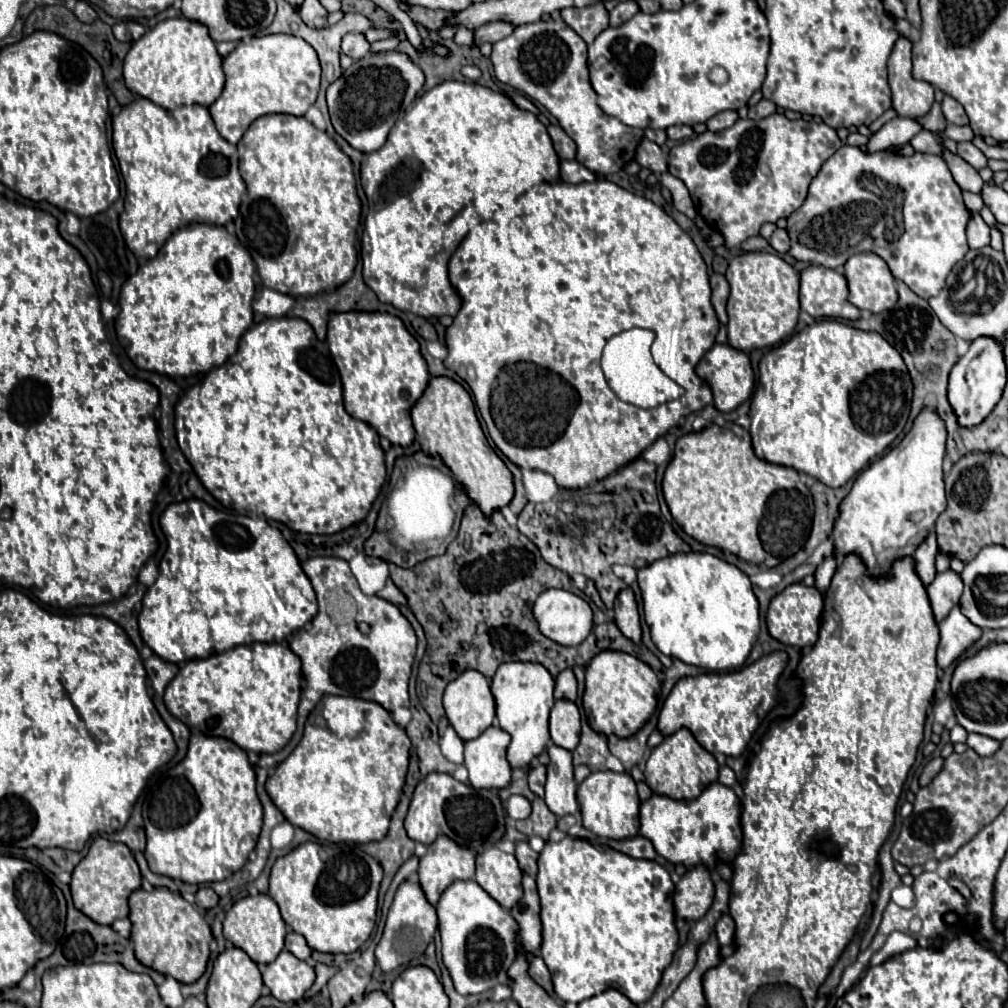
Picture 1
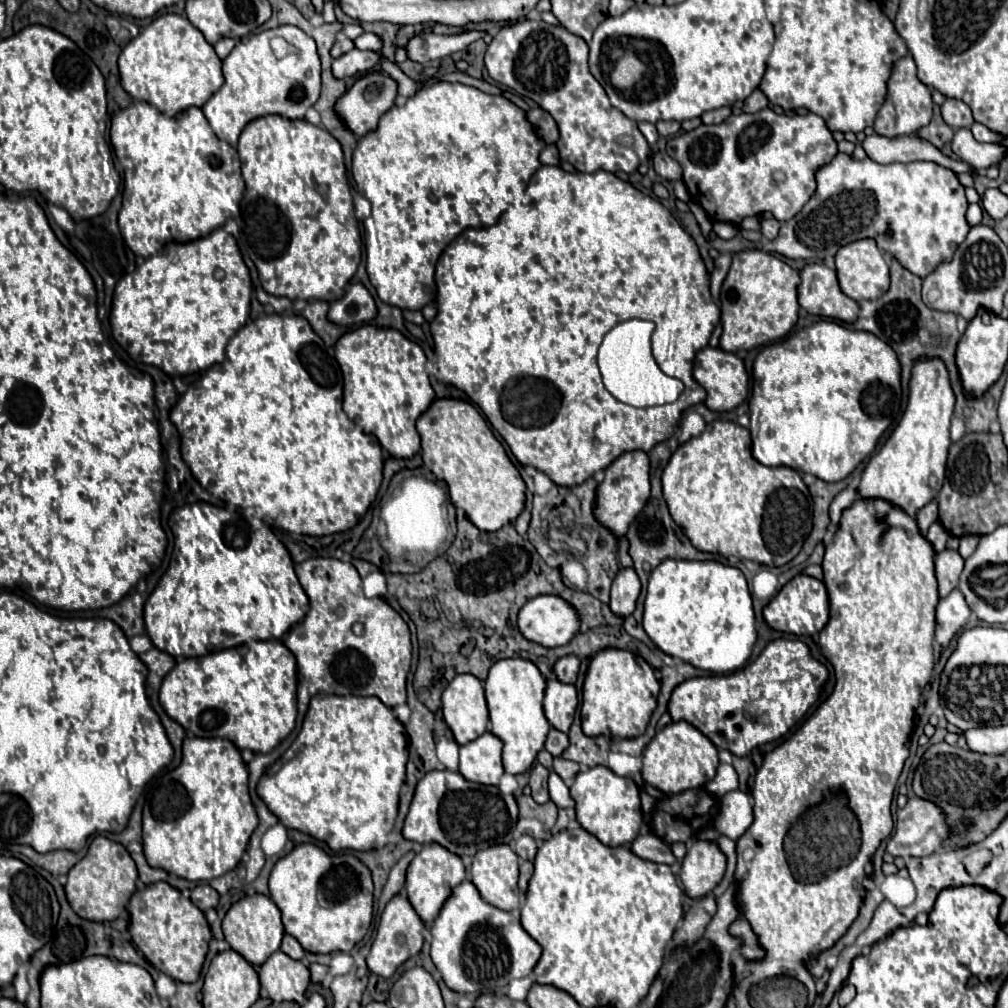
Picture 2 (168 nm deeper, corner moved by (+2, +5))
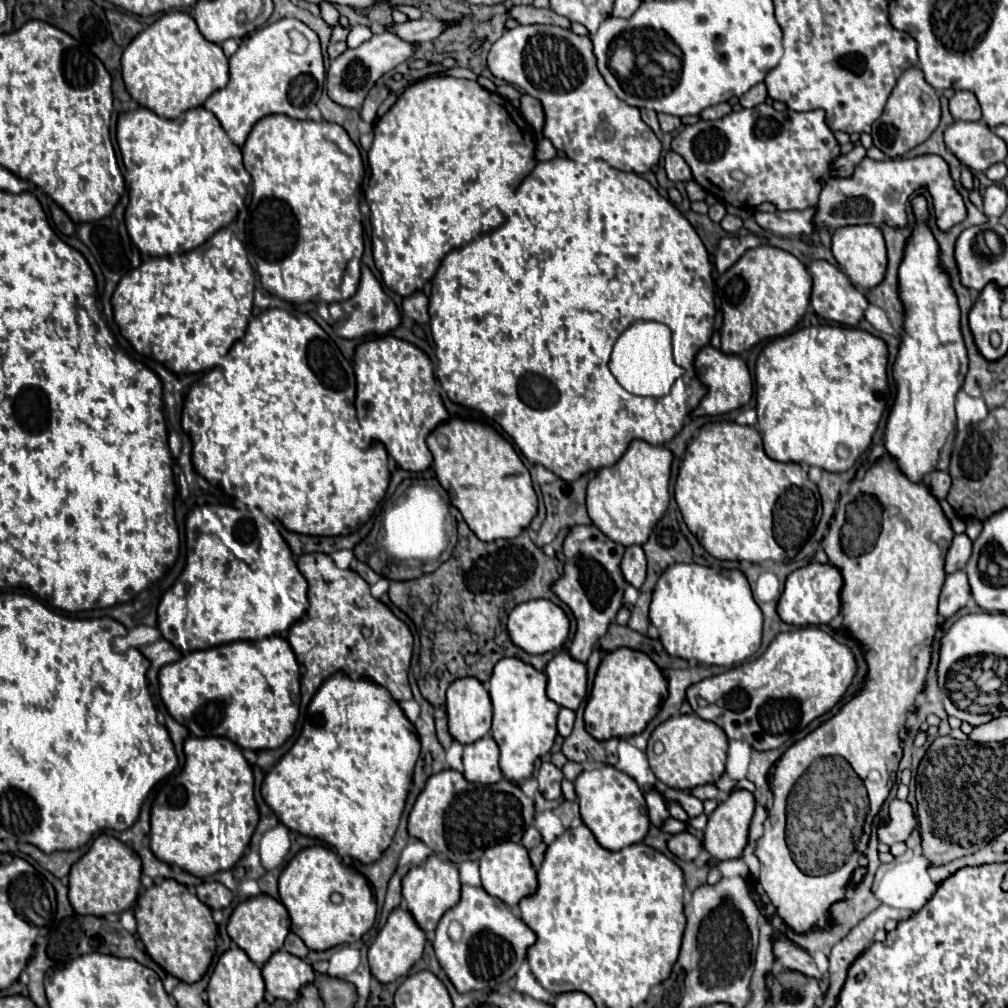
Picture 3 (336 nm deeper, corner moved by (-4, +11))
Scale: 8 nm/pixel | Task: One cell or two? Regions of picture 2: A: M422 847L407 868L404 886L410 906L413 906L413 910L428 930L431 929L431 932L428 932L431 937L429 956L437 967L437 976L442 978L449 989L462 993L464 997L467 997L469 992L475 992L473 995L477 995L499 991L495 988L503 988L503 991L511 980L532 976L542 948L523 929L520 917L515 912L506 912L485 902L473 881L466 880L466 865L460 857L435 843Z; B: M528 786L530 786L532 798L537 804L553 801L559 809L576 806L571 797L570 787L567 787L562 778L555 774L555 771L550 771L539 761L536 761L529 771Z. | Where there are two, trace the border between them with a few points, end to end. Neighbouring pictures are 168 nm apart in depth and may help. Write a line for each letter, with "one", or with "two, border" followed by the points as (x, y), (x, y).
A: two, border (465, 880), (463, 879), (452, 890), (451, 895), (438, 911), (436, 918), (427, 926)
B: two, border (550, 771), (547, 778), (550, 800)

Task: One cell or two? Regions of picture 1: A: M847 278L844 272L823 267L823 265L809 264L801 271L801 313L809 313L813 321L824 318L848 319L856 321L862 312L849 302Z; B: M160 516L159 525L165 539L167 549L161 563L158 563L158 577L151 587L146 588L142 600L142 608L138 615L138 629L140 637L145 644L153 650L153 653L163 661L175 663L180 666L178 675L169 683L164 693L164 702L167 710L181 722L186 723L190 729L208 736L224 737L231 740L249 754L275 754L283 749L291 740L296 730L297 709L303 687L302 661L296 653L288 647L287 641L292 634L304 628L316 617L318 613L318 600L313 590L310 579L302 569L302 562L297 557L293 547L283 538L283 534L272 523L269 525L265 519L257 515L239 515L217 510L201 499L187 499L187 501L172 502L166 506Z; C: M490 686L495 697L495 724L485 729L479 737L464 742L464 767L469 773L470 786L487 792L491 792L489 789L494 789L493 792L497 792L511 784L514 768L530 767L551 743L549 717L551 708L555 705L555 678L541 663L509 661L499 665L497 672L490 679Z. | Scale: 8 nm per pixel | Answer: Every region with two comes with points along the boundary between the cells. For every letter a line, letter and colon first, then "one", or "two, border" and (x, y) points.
A: one
B: two, border (284, 643), (255, 641), (249, 644), (239, 644), (202, 658), (190, 658), (180, 666)
C: two, border (495, 723), (510, 736), (506, 749), (506, 759), (513, 768)

